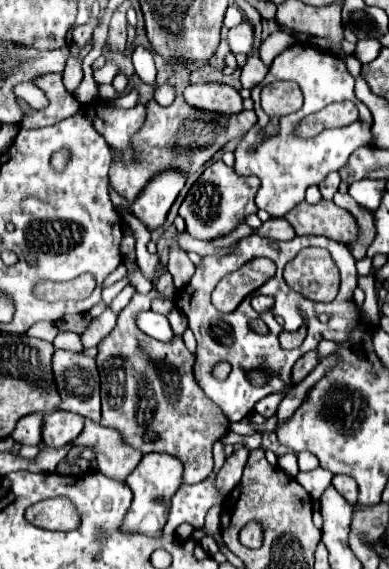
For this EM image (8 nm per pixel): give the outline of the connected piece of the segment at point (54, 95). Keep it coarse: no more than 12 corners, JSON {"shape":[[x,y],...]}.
{"shape":[[58,74],[34,84],[46,92],[49,105],[27,108],[24,128],[52,126],[74,116],[80,102],[64,88]]}

